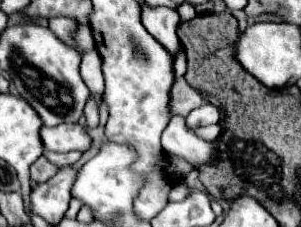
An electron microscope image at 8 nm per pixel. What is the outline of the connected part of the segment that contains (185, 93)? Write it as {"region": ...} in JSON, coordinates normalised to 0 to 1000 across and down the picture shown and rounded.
{"region":[[[608,335],[581,344],[581,361],[568,379],[568,441],[561,441],[568,511],[621,520],[621,502],[635,485],[661,476],[668,458],[681,458],[681,432],[668,423],[668,405],[648,396],[641,379],[628,379]]]}

